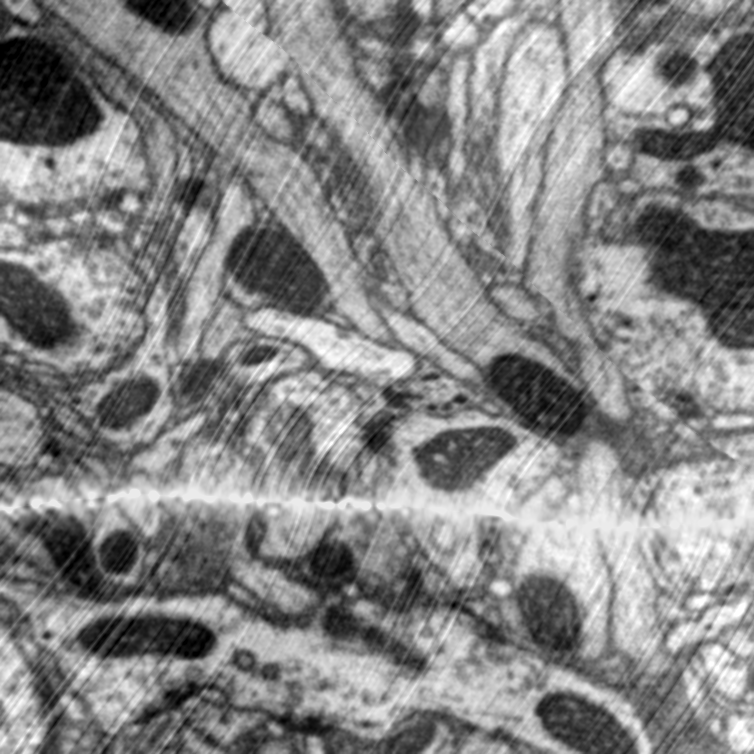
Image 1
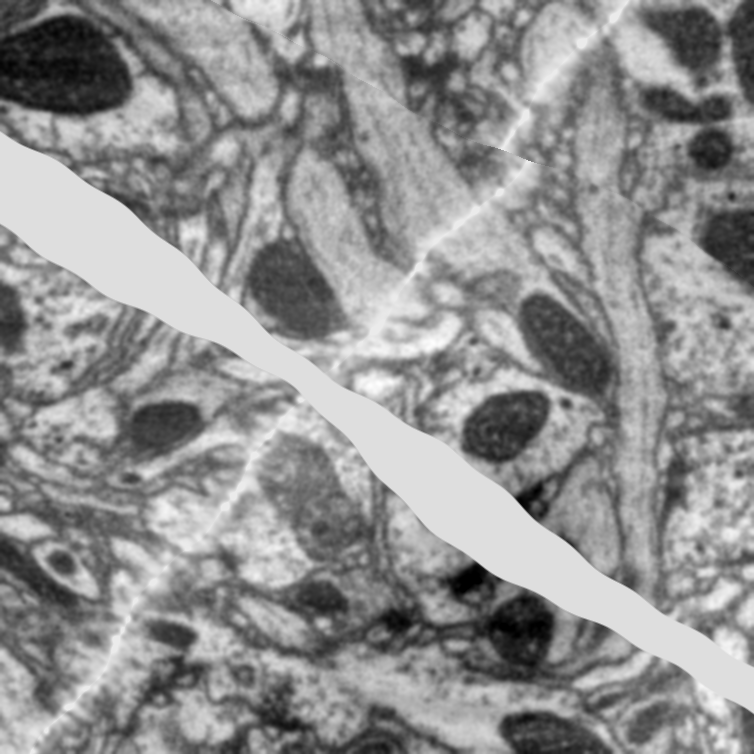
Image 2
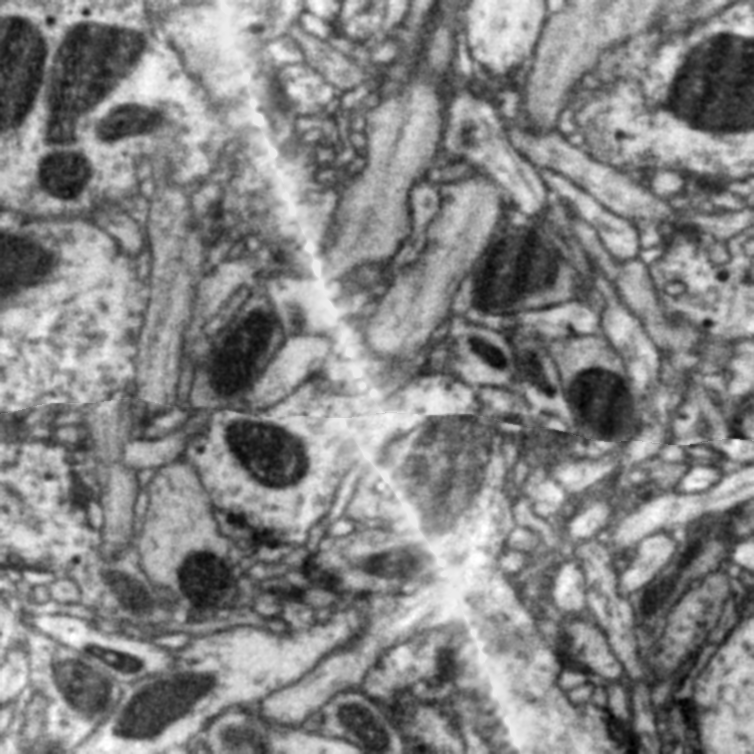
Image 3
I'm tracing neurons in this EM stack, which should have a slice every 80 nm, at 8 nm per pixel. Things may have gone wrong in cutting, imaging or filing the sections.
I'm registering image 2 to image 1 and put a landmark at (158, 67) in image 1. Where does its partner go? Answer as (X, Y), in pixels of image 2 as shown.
(199, 45)

